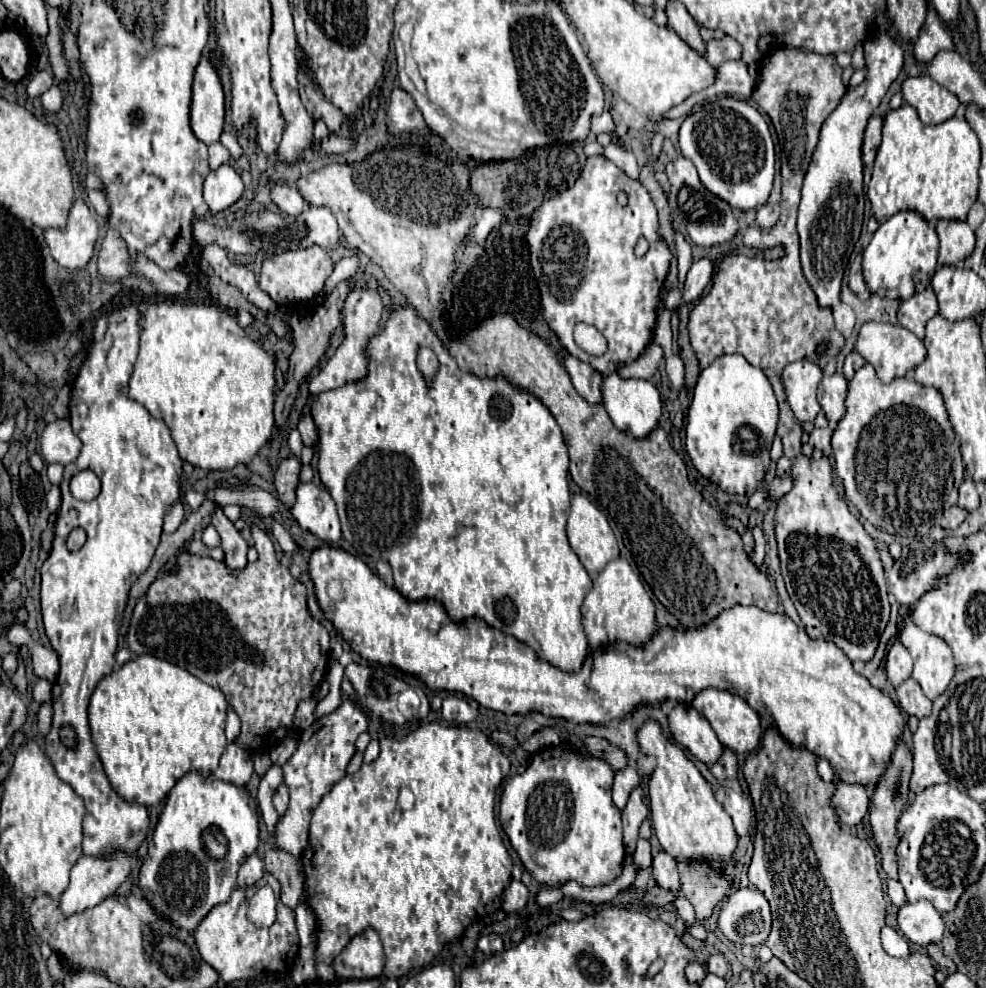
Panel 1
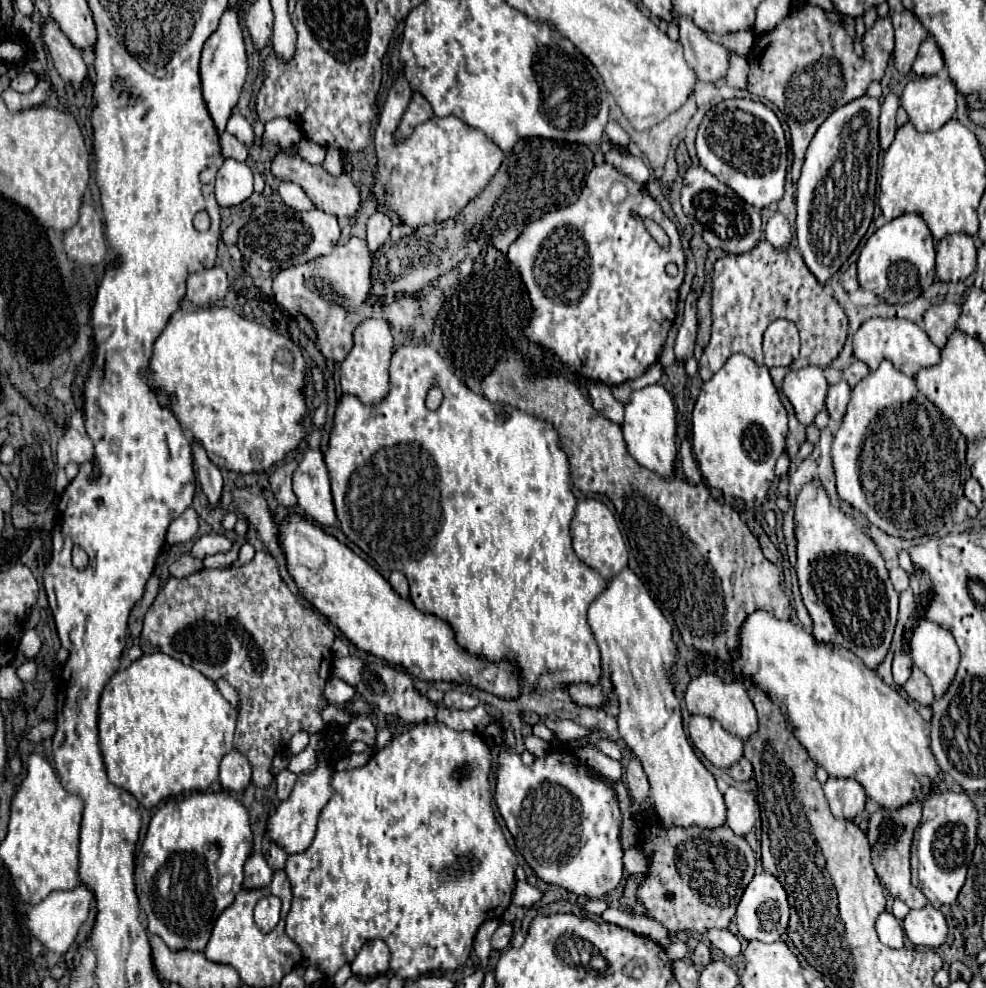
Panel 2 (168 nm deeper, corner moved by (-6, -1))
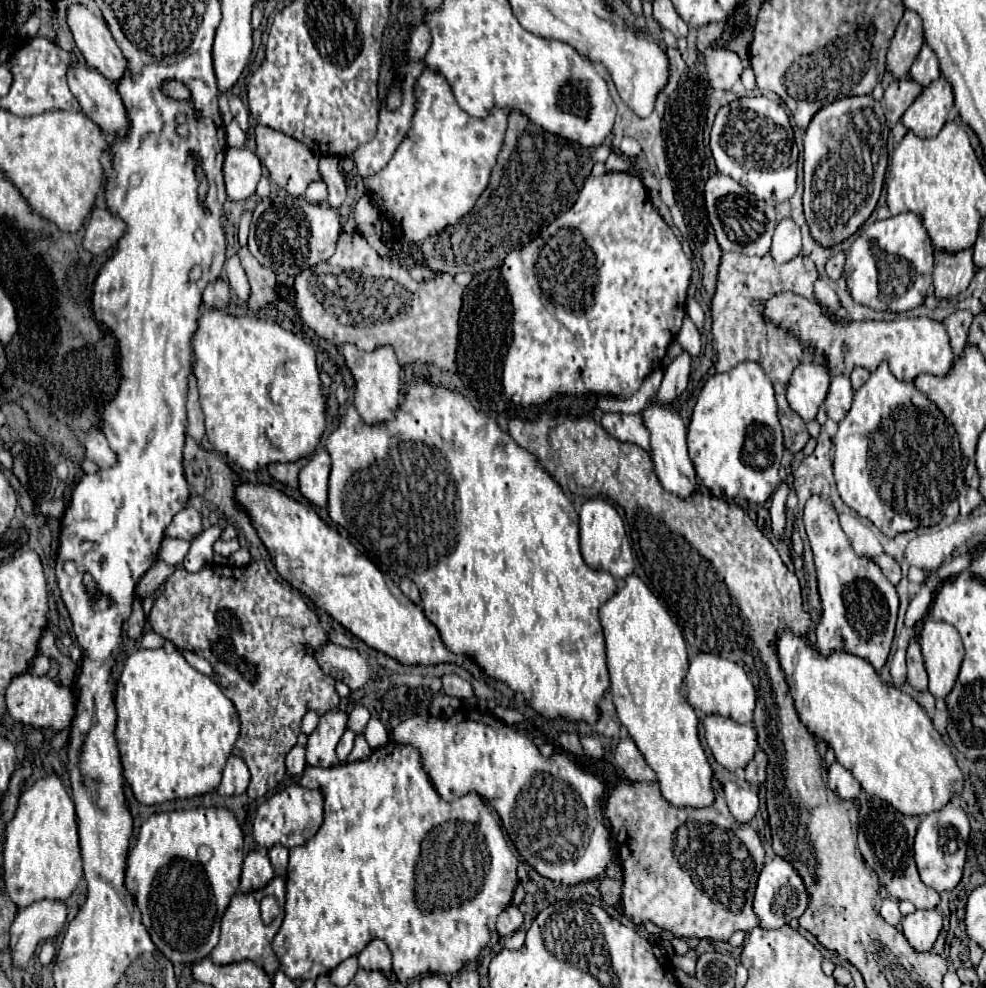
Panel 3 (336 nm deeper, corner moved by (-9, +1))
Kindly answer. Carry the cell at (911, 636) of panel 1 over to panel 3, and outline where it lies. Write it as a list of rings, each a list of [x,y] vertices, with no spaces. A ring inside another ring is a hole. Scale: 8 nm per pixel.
[[[927,619],[919,635],[919,645],[929,673],[929,693],[945,699],[953,689],[963,661],[961,637],[953,625]]]

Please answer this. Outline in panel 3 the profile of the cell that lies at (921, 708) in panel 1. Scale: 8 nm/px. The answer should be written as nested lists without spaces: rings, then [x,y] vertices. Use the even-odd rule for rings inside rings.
[[[911,639],[907,649],[907,683],[917,691],[927,691],[929,685],[929,677],[921,657],[921,647],[915,639]]]

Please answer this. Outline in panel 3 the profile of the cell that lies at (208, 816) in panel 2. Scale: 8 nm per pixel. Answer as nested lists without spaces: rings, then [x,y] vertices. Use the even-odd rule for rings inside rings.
[[[227,809],[163,811],[141,825],[137,843],[129,851],[125,885],[135,895],[153,943],[173,965],[209,957],[219,941],[221,917],[239,889],[241,865],[243,831],[235,813]]]

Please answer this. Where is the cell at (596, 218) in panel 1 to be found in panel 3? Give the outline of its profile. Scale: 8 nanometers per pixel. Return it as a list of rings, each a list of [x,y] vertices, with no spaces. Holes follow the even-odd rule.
[[[611,171],[601,177],[589,175],[577,203],[563,213],[559,219],[549,223],[539,237],[535,237],[531,243],[523,245],[521,249],[511,251],[501,267],[501,273],[505,277],[507,289],[511,293],[511,303],[513,303],[513,343],[509,347],[509,353],[505,357],[505,367],[503,367],[503,389],[505,397],[519,407],[529,407],[529,405],[543,405],[557,393],[607,393],[607,395],[617,395],[617,397],[629,397],[637,393],[639,385],[643,379],[661,367],[661,361],[667,353],[669,343],[675,339],[677,331],[681,329],[681,321],[685,317],[685,301],[687,301],[687,289],[689,289],[689,279],[691,279],[691,259],[683,253],[679,239],[673,235],[673,231],[667,227],[659,211],[653,207],[649,193],[645,185],[641,183],[639,177],[621,173],[621,171]]]

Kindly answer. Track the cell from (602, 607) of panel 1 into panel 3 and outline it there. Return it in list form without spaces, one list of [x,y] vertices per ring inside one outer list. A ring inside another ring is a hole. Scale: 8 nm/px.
[[[635,573],[627,575],[625,585],[601,605],[599,619],[605,633],[617,717],[643,753],[647,765],[657,773],[661,795],[679,809],[711,807],[715,801],[713,771],[697,735],[699,719],[679,693],[689,667],[679,627]]]

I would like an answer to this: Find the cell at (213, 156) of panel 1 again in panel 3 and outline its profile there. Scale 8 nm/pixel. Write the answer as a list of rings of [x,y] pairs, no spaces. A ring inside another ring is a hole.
[[[231,121],[227,125],[227,145],[235,147],[235,149],[245,147],[245,133],[239,129],[239,125],[235,121]]]

